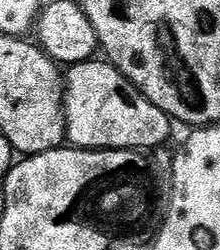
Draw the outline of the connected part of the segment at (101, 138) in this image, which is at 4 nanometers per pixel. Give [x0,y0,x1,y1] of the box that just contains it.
[64,60,174,151]

